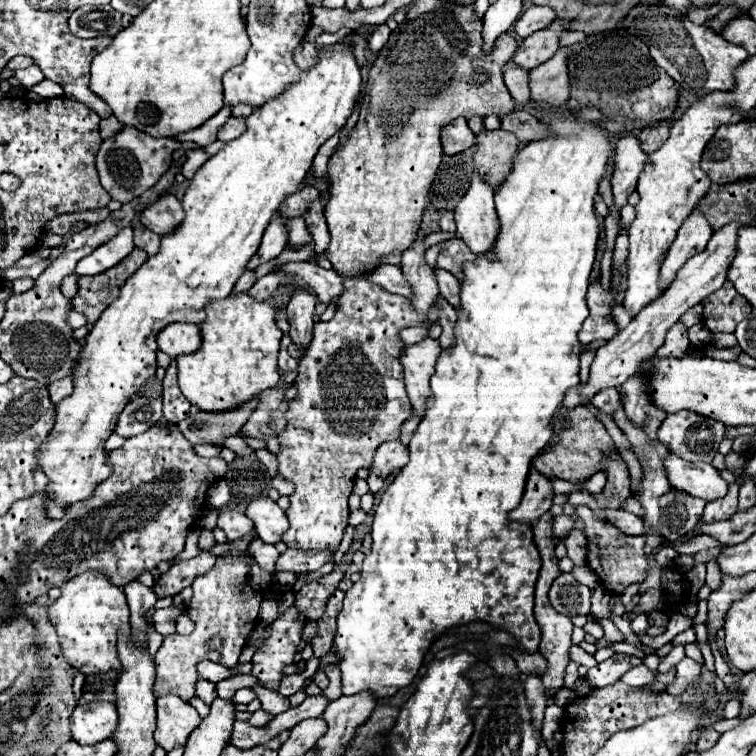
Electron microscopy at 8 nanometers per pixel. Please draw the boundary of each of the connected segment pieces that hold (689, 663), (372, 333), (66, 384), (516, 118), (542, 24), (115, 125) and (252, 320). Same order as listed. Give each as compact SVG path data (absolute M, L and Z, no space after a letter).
M684 658L676 666L676 676L674 676L674 682L668 684L668 694L670 696L682 696L690 688L690 684L700 680L700 670L702 670L700 662L692 660L692 658Z
M342 276L344 280L344 290L340 294L340 300L338 300L338 308L336 308L336 314L332 320L328 322L316 322L314 324L314 338L310 342L310 348L306 350L306 354L302 356L302 360L298 362L298 376L294 380L294 386L298 390L296 398L292 398L288 402L288 412L286 412L286 418L288 418L288 424L284 428L284 432L278 434L278 442L280 442L280 452L276 454L276 460L278 460L278 476L282 476L286 482L294 484L294 492L290 494L290 508L286 510L288 514L288 520L290 520L290 528L284 532L282 536L282 542L288 546L288 548L302 548L302 550L336 550L340 540L342 540L342 534L344 534L344 528L348 526L348 496L352 494L352 486L354 486L354 480L356 480L356 472L360 468L370 468L372 466L372 460L374 460L374 452L376 448L386 442L386 440L394 440L400 436L400 426L406 418L410 418L412 414L412 404L410 404L410 398L406 394L406 386L404 386L404 374L402 374L402 364L398 360L402 348L404 348L404 342L400 340L398 332L402 328L410 328L410 326L416 326L422 316L412 312L410 306L408 306L408 300L404 296L398 296L398 294L390 294L388 290L364 280L364 276Z
M68 374L68 376L62 378L62 380L52 382L52 384L48 386L48 390L50 390L50 400L52 400L52 404L58 404L62 398L70 396L72 390L74 390L74 378L72 378L72 374Z
M514 110L512 114L502 116L500 128L510 130L512 134L516 134L516 138L520 142L538 140L544 134L544 124L540 124L540 120L526 110Z
M530 6L514 24L514 32L524 40L530 34L546 28L552 24L552 20L556 18L556 14L552 12L552 8L548 6Z
M108 116L108 118L100 120L100 134L102 134L102 138L110 138L110 136L114 136L120 130L122 130L122 124L114 116Z
M232 292L232 296L224 300L214 300L204 308L206 320L200 324L200 334L202 334L202 346L196 352L178 356L178 384L182 394L196 404L200 410L206 412L216 412L216 410L230 410L236 408L238 404L250 400L252 396L260 394L262 390L274 388L280 380L280 370L278 370L278 350L280 350L280 340L283 332L276 326L276 312L278 306L272 298L258 302L252 298L248 292Z

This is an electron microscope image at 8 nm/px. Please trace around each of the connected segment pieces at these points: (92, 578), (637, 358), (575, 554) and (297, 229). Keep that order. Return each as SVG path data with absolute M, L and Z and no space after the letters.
M88 570L80 576L68 578L60 586L60 598L48 606L48 618L56 628L62 654L76 670L84 674L98 674L108 670L120 670L116 654L116 632L128 632L128 604L124 590L114 586L108 576L96 570Z
M732 222L726 224L724 228L716 230L706 246L706 250L702 250L700 254L692 256L676 274L674 282L670 284L670 288L652 304L648 304L626 328L620 330L620 334L616 334L612 340L608 340L602 348L598 348L596 358L590 366L590 380L584 386L572 388L570 392L566 392L566 398L562 402L562 408L574 408L578 404L586 404L590 402L590 398L608 386L620 386L624 384L630 376L634 376L640 366L644 364L644 360L650 360L656 350L664 344L666 332L668 328L678 322L678 318L692 308L694 304L702 302L706 296L710 296L712 292L716 292L718 288L722 288L724 280L726 280L726 270L728 264L732 262L732 256L736 254L736 232L738 232L740 224Z
M572 528L568 532L568 536L564 538L564 544L566 544L566 556L576 564L576 566L584 566L584 554L586 554L586 536L582 530L578 528Z
M290 218L286 224L288 224L288 234L290 234L290 240L288 240L290 246L312 244L312 236L302 218Z

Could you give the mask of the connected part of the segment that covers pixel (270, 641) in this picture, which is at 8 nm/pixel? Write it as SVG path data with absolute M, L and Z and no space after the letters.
M296 604L270 624L270 636L252 658L252 676L256 676L264 688L278 690L284 676L282 670L294 662L304 624L306 620L300 618Z

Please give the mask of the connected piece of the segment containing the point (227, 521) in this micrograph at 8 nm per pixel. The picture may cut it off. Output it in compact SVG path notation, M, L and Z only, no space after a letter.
M222 510L218 516L218 526L226 532L228 540L242 538L254 530L252 520L238 510Z

